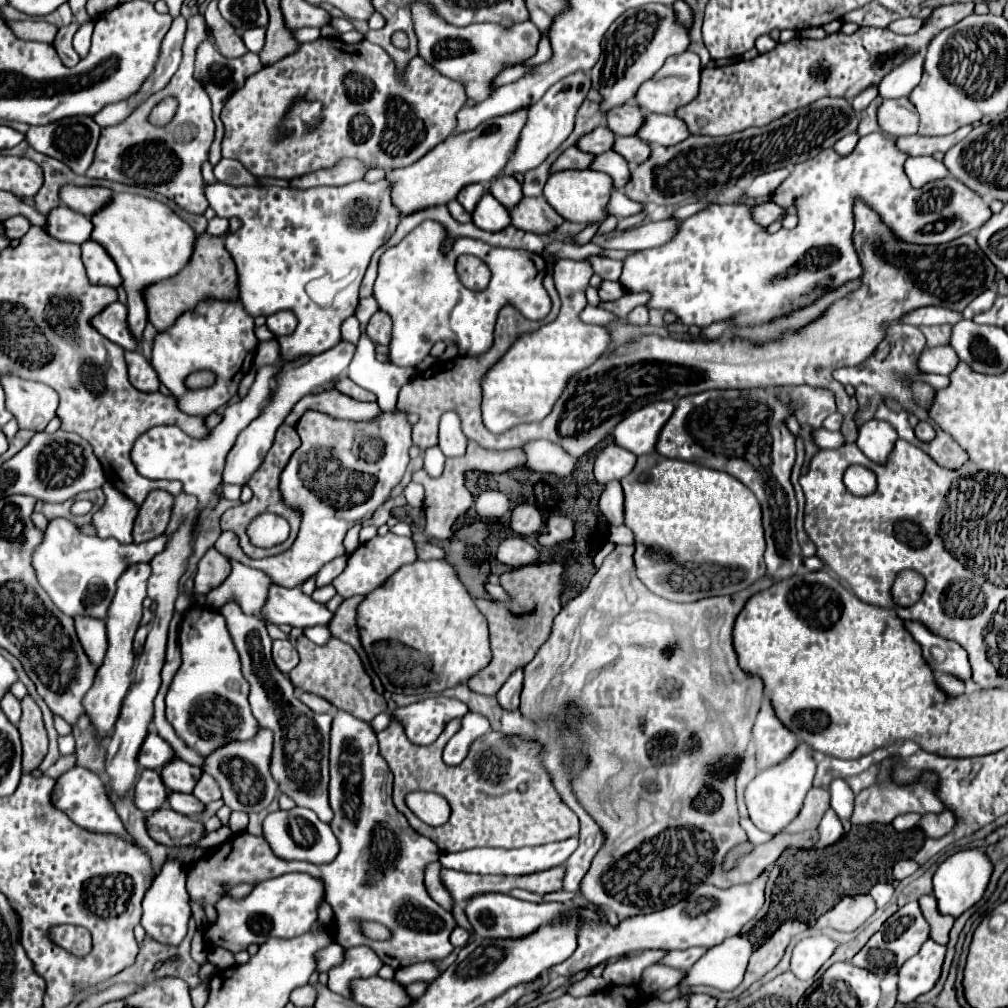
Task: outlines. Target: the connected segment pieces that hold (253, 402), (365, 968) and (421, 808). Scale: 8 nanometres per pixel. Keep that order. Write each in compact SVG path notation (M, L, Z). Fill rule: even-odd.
M262 367L256 373L256 379L244 399L240 399L234 405L228 405L222 415L222 423L212 429L212 433L198 441L182 433L178 427L164 425L154 427L146 431L132 449L132 461L142 477L148 479L178 479L184 483L184 491L198 497L198 509L196 515L204 513L204 509L210 507L210 503L216 499L216 487L222 483L222 473L226 467L226 457L230 449L234 447L234 441L238 433L258 417L262 411L262 405L266 403L266 397L270 395L270 389L274 387L274 377L280 373L282 367Z
M366 945L350 947L344 951L344 961L330 969L330 989L346 999L352 999L350 983L354 979L366 979L372 975L378 975L382 967L382 959Z
M424 791L410 793L406 797L406 805L416 813L418 819L432 827L446 823L451 813L446 799L436 793L424 793Z

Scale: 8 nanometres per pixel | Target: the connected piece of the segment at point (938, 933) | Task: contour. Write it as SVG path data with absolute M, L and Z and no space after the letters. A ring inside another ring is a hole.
M922 895L918 899L918 903L920 903L924 919L930 925L930 939L934 939L938 945L946 945L948 943L948 933L954 925L954 917L938 915L938 909L934 909L934 897L932 895Z

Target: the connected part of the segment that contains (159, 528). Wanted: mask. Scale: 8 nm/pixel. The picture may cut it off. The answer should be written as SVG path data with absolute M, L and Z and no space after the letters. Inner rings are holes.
M152 491L140 507L134 523L134 543L144 543L162 535L170 523L174 509L174 495L166 491Z

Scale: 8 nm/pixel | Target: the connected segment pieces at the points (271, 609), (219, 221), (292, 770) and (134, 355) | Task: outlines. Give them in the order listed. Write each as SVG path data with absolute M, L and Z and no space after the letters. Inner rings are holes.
M280 585L270 587L270 597L264 615L276 625L286 623L298 629L316 627L316 625L328 627L334 617L334 613L328 611L324 603L314 601L310 595L302 593L300 587L286 589Z
M224 217L210 219L208 227L206 227L206 233L208 235L216 235L216 237L226 237L226 233L228 233L228 219L224 219Z
M228 603L220 609L226 617L228 631L242 659L242 675L250 683L250 705L260 727L266 727L274 733L274 749L270 759L270 773L278 783L278 791L288 795L298 807L312 809L320 821L330 821L328 805L328 733L330 733L330 715L318 715L306 707L294 693L288 675L278 673L278 667L272 661L272 639L266 631L266 625L250 615L244 615L242 609L234 603ZM282 697L282 701L276 701ZM284 745L292 749L290 759L284 753Z
M126 351L126 363L128 363L130 383L138 391L158 391L160 387L158 373L140 351Z

